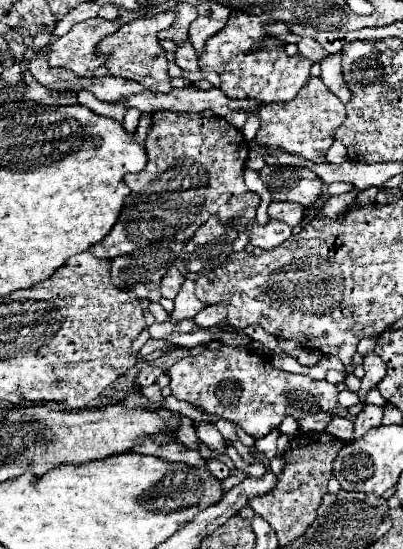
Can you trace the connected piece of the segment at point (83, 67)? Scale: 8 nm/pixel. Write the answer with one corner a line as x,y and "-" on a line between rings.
100,16
72,26
72,30
56,38
56,50
48,50
48,64
54,68
72,70
78,78
92,78
94,70
106,62
106,56
98,52
98,44
108,34
114,34
122,26
122,18
104,20

